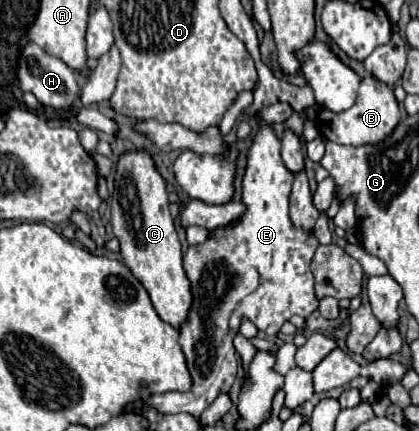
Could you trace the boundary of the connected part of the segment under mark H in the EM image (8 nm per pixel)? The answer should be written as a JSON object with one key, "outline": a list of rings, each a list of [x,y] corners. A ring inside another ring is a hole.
{"outline":[[[35,43],[25,45],[25,49],[21,53],[21,59],[19,59],[17,77],[19,77],[19,85],[21,85],[23,91],[31,91],[39,99],[41,105],[47,105],[47,107],[53,107],[53,109],[71,107],[73,101],[79,95],[79,83],[77,83],[75,71],[69,69],[59,57],[49,55],[47,51],[43,51]]]}

